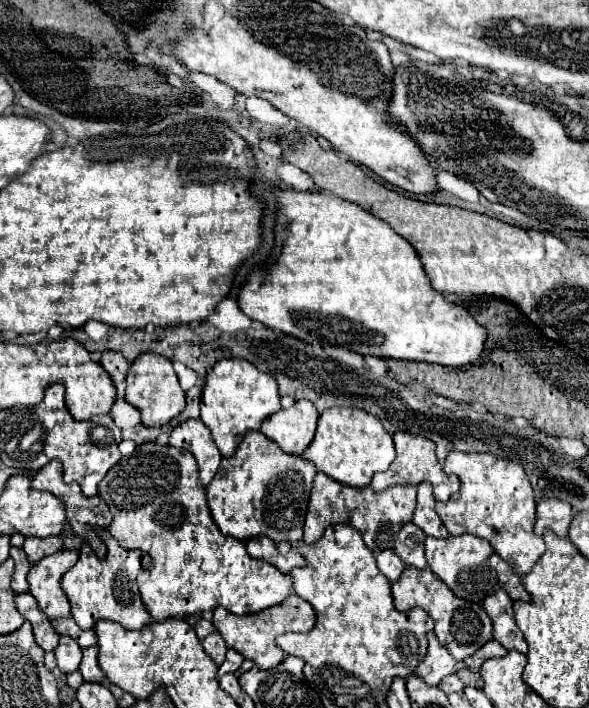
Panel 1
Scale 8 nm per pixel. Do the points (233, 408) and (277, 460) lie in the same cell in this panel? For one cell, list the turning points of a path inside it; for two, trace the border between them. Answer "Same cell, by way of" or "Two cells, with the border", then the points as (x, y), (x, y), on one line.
Two cells, with the border (223, 457), (233, 455), (236, 452), (238, 445), (240, 445), (242, 439), (244, 438), (244, 435), (248, 431), (260, 430)

